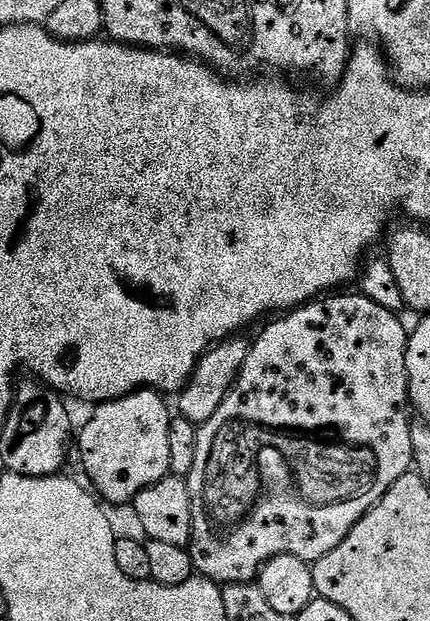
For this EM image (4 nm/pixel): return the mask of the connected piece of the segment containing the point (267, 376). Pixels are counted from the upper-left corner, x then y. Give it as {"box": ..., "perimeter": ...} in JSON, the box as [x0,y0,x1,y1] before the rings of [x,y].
{"box":[187,293,413,585],"perimeter":[[[332,293],[327,297],[317,297],[311,303],[305,303],[303,307],[297,307],[287,313],[281,314],[279,317],[273,318],[268,328],[261,333],[255,340],[251,340],[248,356],[240,370],[240,376],[236,379],[236,383],[232,387],[231,393],[226,397],[226,401],[222,401],[222,405],[218,405],[218,413],[214,413],[214,417],[210,417],[210,421],[199,424],[196,440],[198,441],[198,449],[194,453],[194,469],[190,469],[187,475],[188,488],[190,489],[190,501],[192,502],[192,541],[188,544],[188,552],[192,555],[192,566],[205,579],[213,579],[215,583],[221,585],[229,583],[250,583],[259,576],[261,569],[265,563],[270,562],[274,557],[282,557],[283,555],[293,555],[308,564],[314,564],[322,557],[326,557],[326,553],[330,553],[330,549],[334,549],[346,538],[350,533],[350,529],[354,529],[354,525],[358,525],[358,521],[365,515],[368,510],[376,504],[379,499],[390,489],[390,485],[394,485],[394,481],[398,481],[398,477],[409,474],[413,470],[412,450],[410,449],[410,429],[413,420],[408,419],[408,411],[410,415],[410,400],[408,398],[408,366],[406,365],[406,353],[408,352],[409,328],[404,328],[404,323],[400,320],[401,316],[395,311],[382,308],[377,301],[371,300],[370,297],[355,293],[355,295],[340,295],[344,293]]]}

